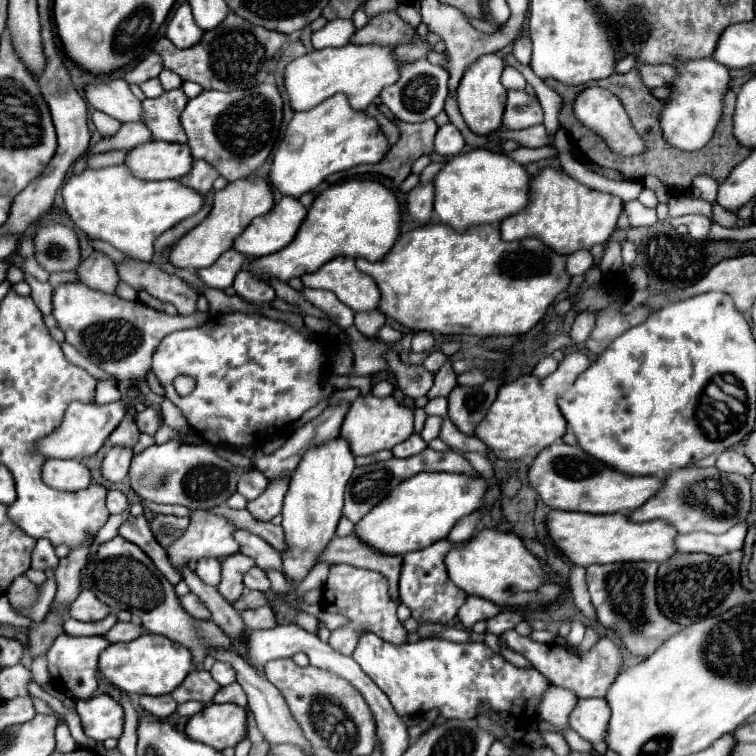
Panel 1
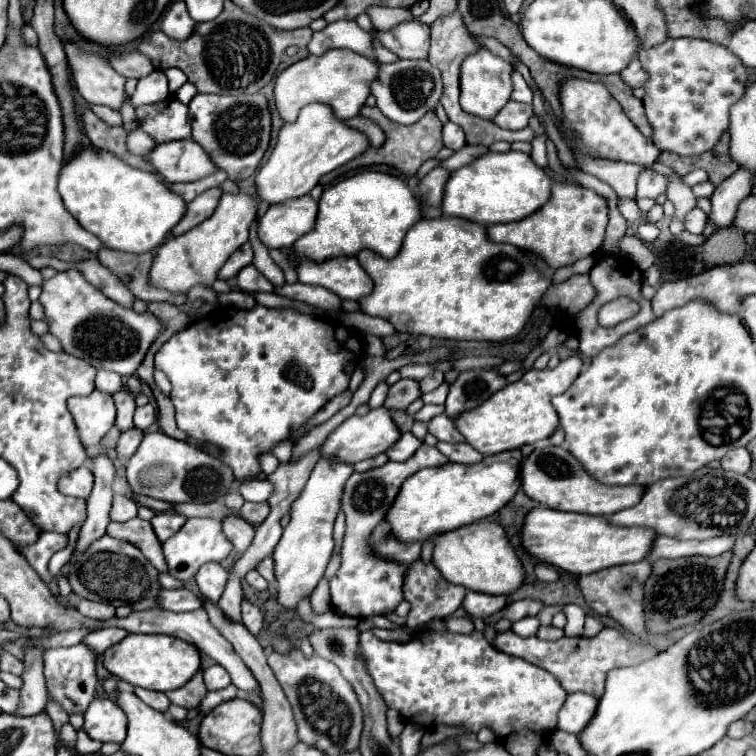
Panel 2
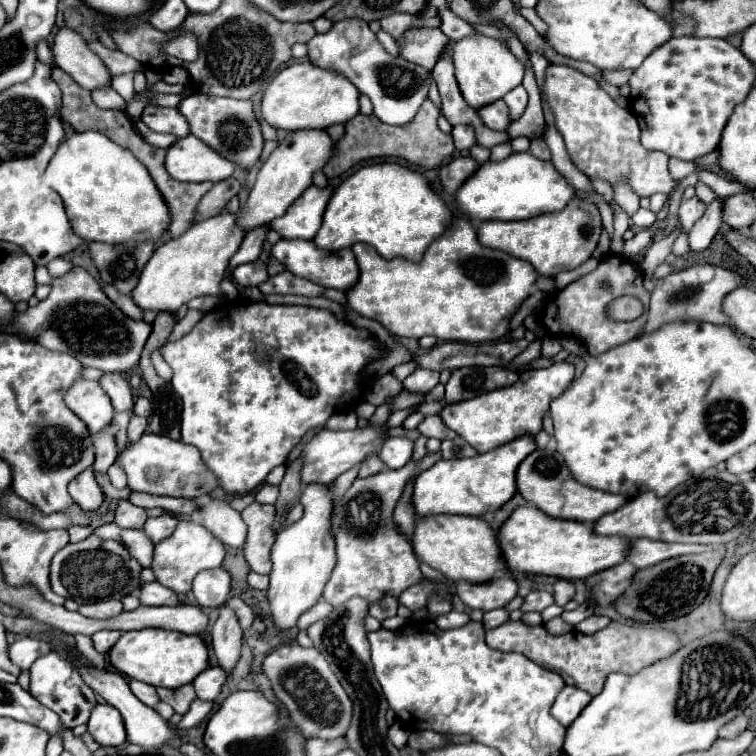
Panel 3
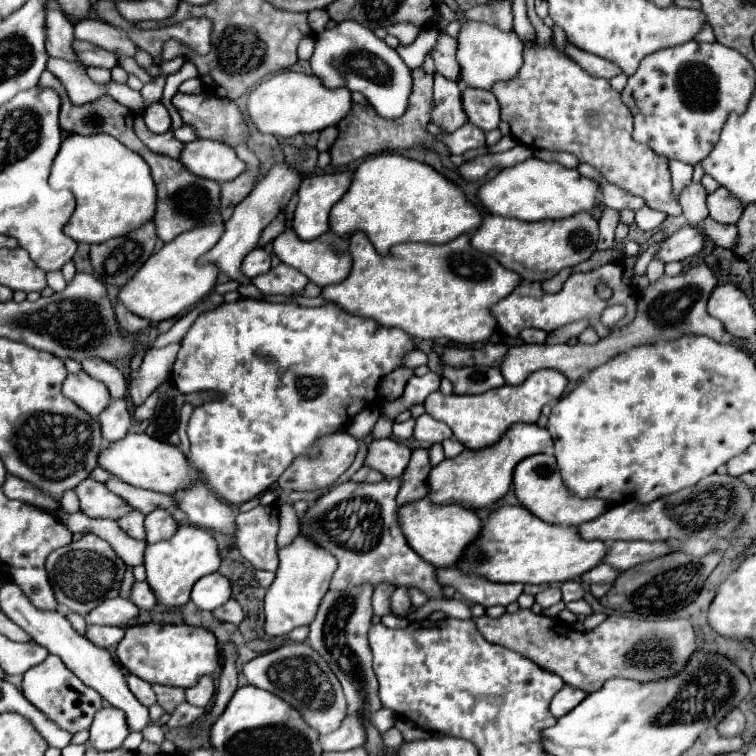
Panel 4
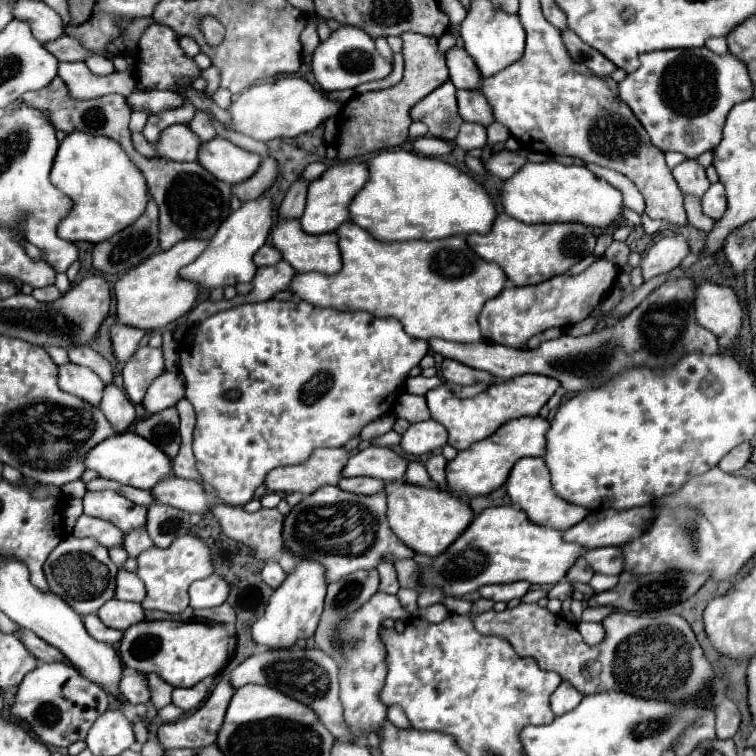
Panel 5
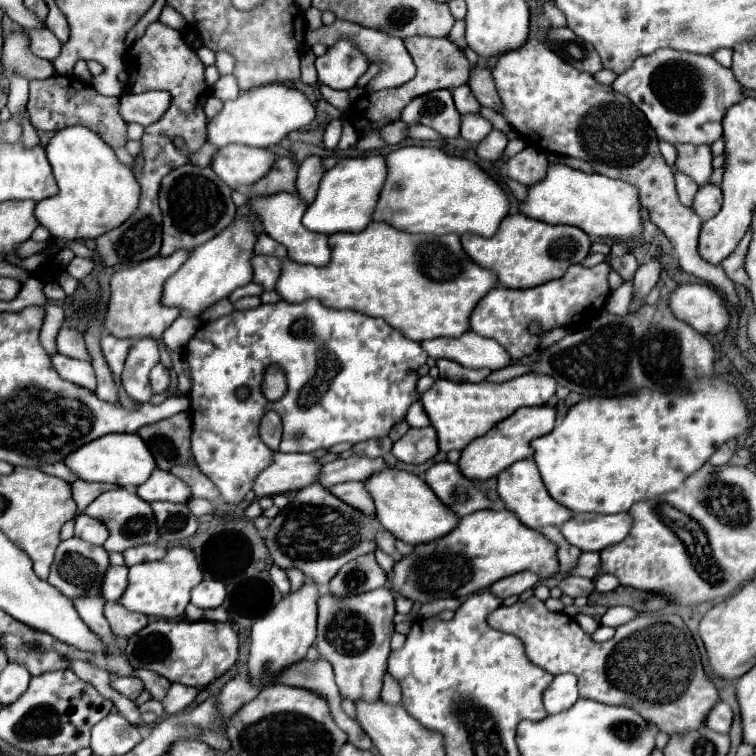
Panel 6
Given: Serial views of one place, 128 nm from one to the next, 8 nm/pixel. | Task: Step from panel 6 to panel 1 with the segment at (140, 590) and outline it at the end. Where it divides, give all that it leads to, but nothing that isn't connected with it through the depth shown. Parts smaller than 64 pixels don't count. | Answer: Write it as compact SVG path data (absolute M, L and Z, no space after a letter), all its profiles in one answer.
M196 510L190 516L186 532L166 548L170 564L180 572L188 562L200 558L226 558L236 554L238 544L232 538L232 530L234 526L226 518L206 510Z

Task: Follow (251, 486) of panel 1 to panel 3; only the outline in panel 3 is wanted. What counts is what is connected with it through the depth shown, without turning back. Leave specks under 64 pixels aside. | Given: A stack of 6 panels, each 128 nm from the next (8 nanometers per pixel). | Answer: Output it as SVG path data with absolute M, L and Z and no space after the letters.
M264 484L260 490L256 490L256 502L260 504L276 504L278 500L278 486Z

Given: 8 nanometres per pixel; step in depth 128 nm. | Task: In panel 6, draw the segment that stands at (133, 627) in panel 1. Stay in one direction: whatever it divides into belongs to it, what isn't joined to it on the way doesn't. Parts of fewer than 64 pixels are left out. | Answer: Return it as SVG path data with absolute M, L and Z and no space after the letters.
M86 596L80 600L74 600L74 606L76 606L80 618L84 620L84 624L94 634L108 640L108 638L112 638L112 630L108 626L108 620L104 618L104 604L106 604L106 600L102 596Z

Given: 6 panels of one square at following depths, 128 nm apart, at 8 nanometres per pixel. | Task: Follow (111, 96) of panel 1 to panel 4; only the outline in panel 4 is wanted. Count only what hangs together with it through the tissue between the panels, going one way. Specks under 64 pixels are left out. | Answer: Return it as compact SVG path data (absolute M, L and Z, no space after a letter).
M46 10L46 50L52 58L78 60L72 50L74 26L60 10Z

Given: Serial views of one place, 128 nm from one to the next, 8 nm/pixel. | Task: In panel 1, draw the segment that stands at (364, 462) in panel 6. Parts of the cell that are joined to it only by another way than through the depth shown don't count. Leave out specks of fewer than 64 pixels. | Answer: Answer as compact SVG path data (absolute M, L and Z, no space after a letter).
M412 434L408 440L404 440L404 442L400 442L398 446L394 446L394 448L392 448L392 454L394 454L396 458L410 458L410 456L422 452L424 448L426 448L426 442L424 442L418 434Z

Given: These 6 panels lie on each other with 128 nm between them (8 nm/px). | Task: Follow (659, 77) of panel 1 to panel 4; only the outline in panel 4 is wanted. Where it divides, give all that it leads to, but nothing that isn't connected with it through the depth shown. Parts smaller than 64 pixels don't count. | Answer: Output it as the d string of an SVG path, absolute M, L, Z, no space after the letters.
M566 42L564 52L566 52L576 64L580 64L588 74L592 74L592 76L596 76L596 78L608 78L608 80L610 80L610 78L614 78L616 74L622 72L622 70L620 70L616 64L612 64L610 60L604 60L604 58L600 58L600 56L596 56L596 54L584 52L584 50L576 48L574 44L568 44L568 42Z

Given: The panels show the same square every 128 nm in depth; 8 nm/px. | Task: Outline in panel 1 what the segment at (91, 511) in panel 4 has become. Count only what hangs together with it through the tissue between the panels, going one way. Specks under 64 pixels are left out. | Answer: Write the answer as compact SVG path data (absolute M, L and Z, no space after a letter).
M48 460L42 478L48 486L66 492L78 492L90 486L90 470L78 460Z

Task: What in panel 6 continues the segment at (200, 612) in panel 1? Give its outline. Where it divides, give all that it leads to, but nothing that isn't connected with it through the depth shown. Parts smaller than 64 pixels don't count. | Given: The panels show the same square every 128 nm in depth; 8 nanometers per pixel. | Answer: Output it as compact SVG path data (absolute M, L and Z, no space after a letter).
M110 566L104 574L104 584L100 586L100 594L108 602L116 602L128 586L128 568L126 566Z

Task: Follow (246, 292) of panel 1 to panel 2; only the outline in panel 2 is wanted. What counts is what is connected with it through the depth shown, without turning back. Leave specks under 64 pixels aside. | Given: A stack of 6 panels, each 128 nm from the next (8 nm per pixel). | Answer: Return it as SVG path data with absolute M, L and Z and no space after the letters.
M252 264L244 266L238 276L238 286L244 292L274 292L274 286L268 282L268 278L264 274L260 274Z

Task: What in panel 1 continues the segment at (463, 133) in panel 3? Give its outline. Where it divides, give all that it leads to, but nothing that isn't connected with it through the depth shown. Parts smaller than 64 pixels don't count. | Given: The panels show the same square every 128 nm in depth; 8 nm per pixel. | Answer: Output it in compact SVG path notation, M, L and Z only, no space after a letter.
M446 124L438 130L434 148L436 148L436 154L440 154L440 156L454 156L454 154L462 152L464 138L454 124Z

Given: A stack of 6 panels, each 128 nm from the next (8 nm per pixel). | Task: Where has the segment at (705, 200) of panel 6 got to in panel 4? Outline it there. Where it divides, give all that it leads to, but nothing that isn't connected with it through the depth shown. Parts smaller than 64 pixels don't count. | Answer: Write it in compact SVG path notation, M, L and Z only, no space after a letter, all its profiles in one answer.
M718 188L716 192L708 194L706 204L708 204L710 218L720 224L736 224L736 220L744 212L740 200L736 200L726 188Z

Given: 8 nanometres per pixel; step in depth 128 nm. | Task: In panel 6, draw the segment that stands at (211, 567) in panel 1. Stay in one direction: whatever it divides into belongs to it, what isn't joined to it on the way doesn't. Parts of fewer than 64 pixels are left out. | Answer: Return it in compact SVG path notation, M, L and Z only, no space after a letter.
M202 580L192 590L192 604L198 608L218 608L226 598L226 588L220 580Z

